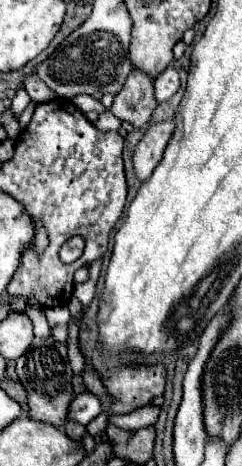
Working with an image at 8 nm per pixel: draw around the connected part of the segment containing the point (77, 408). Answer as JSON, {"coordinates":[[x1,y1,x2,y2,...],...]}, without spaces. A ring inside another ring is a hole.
{"coordinates":[[84,391,70,405,70,417,82,425,88,425,100,413,102,413,102,399,92,391]]}

